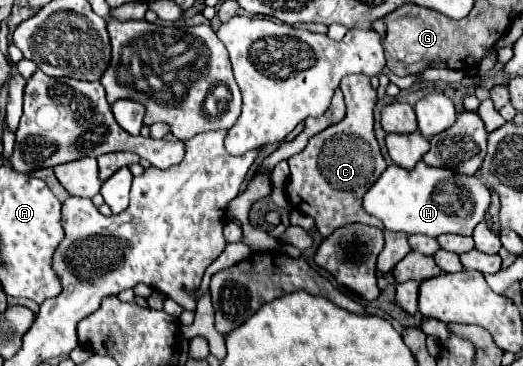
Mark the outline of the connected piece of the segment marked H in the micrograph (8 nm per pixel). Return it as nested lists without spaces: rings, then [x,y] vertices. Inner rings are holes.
[[[419,162],[413,170],[389,164],[363,196],[363,210],[379,218],[387,230],[431,238],[445,232],[471,236],[473,228],[483,222],[487,206],[489,190],[485,190],[473,176],[459,176],[451,170],[425,166],[425,162]]]

